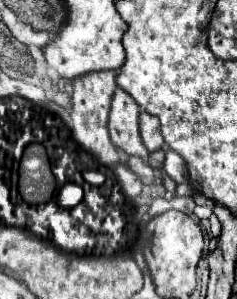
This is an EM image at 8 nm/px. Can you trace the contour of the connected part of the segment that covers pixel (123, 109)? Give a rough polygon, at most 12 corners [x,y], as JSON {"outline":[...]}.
{"outline":[[116,88],[108,132],[118,150],[148,160],[136,100]]}

